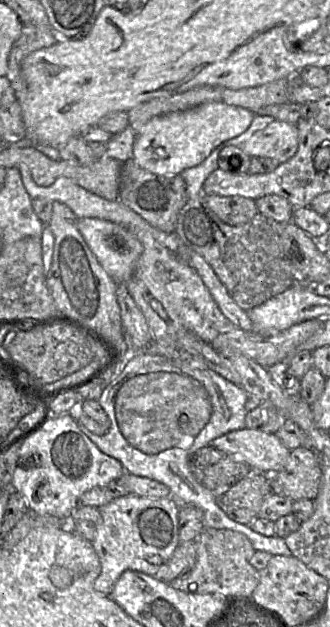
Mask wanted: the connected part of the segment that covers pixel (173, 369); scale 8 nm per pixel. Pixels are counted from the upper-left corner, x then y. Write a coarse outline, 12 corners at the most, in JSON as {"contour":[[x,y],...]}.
{"contour":[[131,353],[80,430],[204,529],[291,556],[231,520],[188,458],[245,427],[248,393],[201,359]]}

